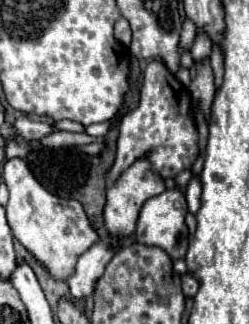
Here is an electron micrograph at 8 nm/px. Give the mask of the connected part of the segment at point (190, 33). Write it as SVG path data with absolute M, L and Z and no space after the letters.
M184 21L184 25L182 25L182 33L180 33L180 53L182 53L184 49L190 49L190 47L192 47L194 37L196 37L196 33L194 33L194 25L192 25L192 21Z

